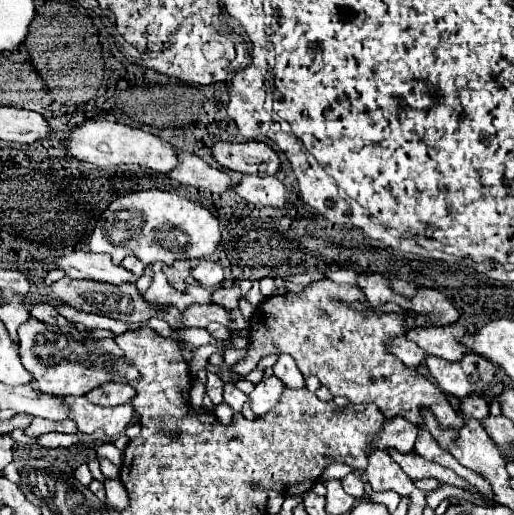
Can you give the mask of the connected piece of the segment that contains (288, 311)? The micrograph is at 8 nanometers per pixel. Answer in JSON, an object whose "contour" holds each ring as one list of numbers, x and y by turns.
{"contour":[[329,279,311,283,301,293,285,293,265,299,249,323,251,349,245,359,233,365,233,369,239,375,247,375,257,367,261,357,269,353,289,353,303,377,315,375,331,395,343,395,351,403,375,403,387,419,401,415,413,425,421,423,421,407,427,407,443,427,459,429,463,419,455,413,445,393,387,351,391,339,405,335,405,315,363,315,347,307,347,303,355,299,365,301,365,295,357,285,339,285]]}

